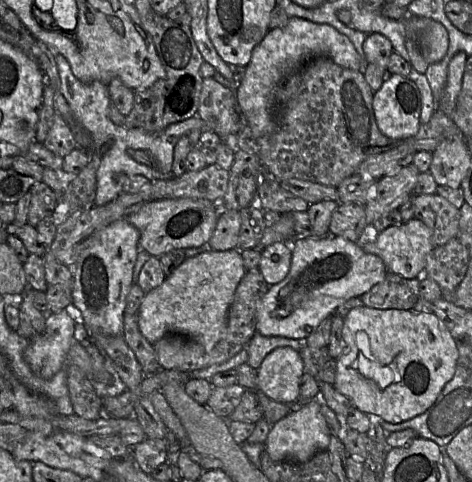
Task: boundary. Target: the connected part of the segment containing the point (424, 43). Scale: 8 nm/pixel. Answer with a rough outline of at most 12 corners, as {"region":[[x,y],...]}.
{"region":[[407,16],[428,65],[447,54],[448,32],[430,18]]}

